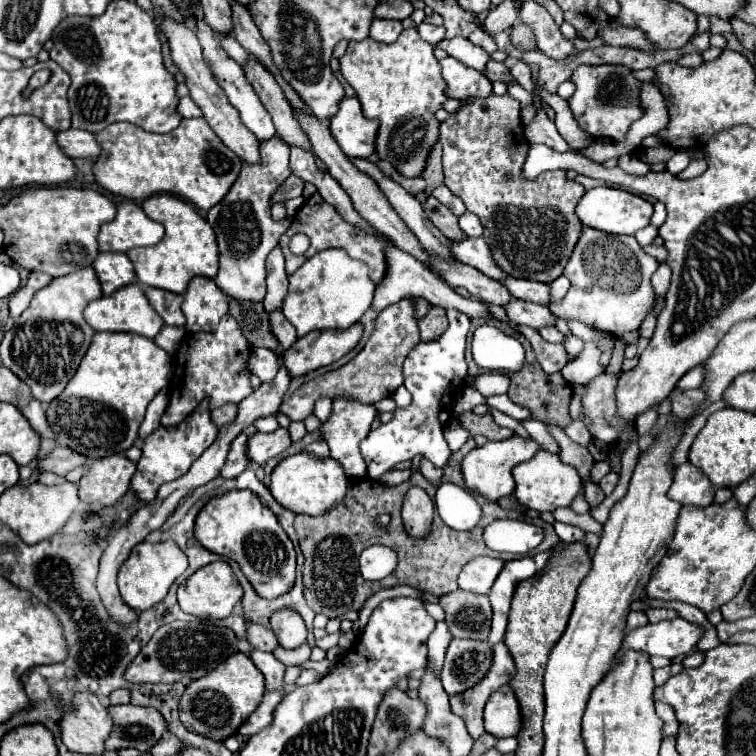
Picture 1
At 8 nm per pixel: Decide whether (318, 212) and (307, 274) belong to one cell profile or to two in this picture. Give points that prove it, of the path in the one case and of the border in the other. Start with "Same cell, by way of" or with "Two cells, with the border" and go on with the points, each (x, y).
Two cells, with the border (288, 277), (293, 275), (308, 259), (314, 257), (316, 253), (326, 249), (344, 249), (350, 257), (365, 263)

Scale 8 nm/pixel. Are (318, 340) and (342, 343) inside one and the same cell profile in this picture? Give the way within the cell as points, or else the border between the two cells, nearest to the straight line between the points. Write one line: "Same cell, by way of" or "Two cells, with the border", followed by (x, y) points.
Same cell, by way of (330, 340)

